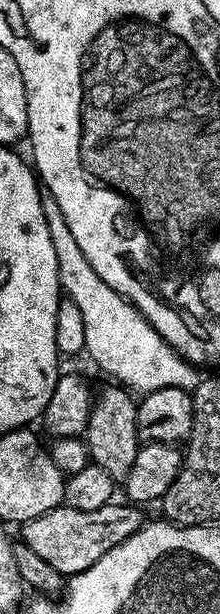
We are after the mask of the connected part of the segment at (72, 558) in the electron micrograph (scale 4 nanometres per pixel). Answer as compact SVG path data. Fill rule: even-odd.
M133 504L117 506L97 506L95 512L83 512L81 507L71 508L67 505L56 506L51 512L43 512L43 516L35 516L30 522L20 527L20 537L51 568L55 568L62 576L72 576L91 568L99 556L111 552L115 544L123 544L135 532L145 525L146 515L140 514Z

